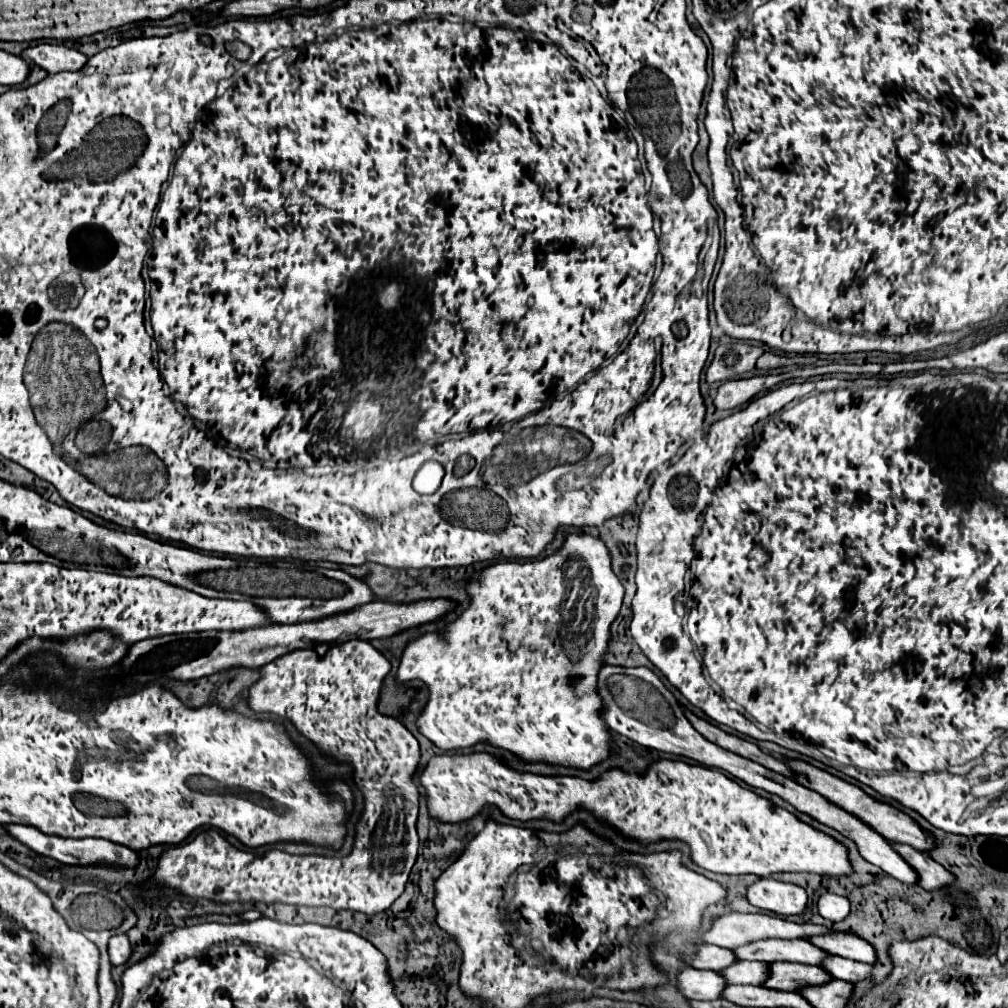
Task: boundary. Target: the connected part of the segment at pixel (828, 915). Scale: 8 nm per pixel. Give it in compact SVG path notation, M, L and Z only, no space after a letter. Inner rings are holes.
M824 893L818 899L818 911L828 921L844 921L850 915L850 901L834 893Z

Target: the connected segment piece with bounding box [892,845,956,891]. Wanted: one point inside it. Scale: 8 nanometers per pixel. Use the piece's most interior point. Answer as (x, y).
(933, 876)

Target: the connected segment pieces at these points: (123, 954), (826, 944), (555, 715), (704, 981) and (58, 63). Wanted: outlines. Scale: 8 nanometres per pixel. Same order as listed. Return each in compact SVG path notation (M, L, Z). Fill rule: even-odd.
M114 935L108 941L108 955L110 955L110 963L112 965L122 965L128 961L130 957L130 941L126 935Z
M836 935L836 939L808 939L810 943L816 943L818 947L824 947L824 951L832 951L832 955L862 961L862 963L876 963L876 949L866 943L864 939L856 939L852 935Z
M568 535L562 549L546 559L536 559L536 561L526 561L526 563L504 561L504 563L496 563L488 569L482 569L480 573L474 573L470 579L468 591L472 595L472 603L450 627L446 627L440 633L426 633L422 637L414 639L412 643L406 645L406 649L402 653L400 669L396 671L398 681L408 683L412 679L420 679L430 689L428 703L426 703L420 719L416 721L420 733L424 737L428 737L436 747L446 749L446 751L472 747L478 741L488 741L494 747L502 747L502 749L508 749L508 751L520 755L524 761L548 761L548 763L558 763L558 765L566 765L566 767L588 769L594 763L606 759L610 753L610 729L598 717L600 697L596 695L596 675L598 675L598 667L602 663L604 647L608 643L608 627L616 619L620 605L622 605L622 597L624 597L624 587L622 587L620 579L612 573L610 553L608 553L606 545L600 539L590 537L590 535ZM574 675L582 677L582 681L576 685L576 689L570 687L570 679Z
M694 967L682 969L678 977L678 987L688 999L712 1001L720 999L722 991L728 987L726 979L716 971L700 971Z
M40 43L40 45L28 47L22 51L20 57L28 63L42 67L48 73L78 71L86 63L86 55L58 43Z

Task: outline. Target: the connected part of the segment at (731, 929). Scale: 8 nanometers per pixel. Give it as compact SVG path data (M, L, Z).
M728 913L720 919L714 921L712 929L702 935L706 943L718 945L718 947L728 947L736 949L746 943L754 941L764 941L764 939L808 939L808 937L820 937L820 935L832 935L838 933L834 929L828 929L824 925L814 925L814 923L794 923L782 917L770 917L770 915L746 915L746 913Z

